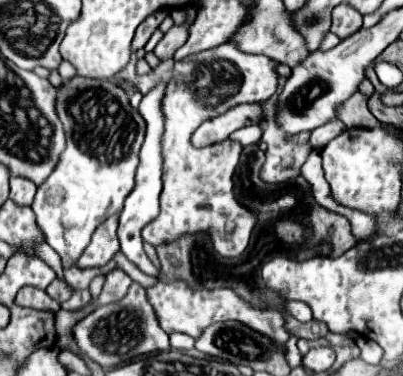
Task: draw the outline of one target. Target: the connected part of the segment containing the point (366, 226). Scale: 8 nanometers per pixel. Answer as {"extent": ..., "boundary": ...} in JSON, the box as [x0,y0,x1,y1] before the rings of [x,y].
{"extent":[352,211,376,241],"boundary":[[[354,211],[352,233],[356,235],[358,241],[374,235],[374,229],[376,229],[376,221],[374,221],[370,215],[366,215],[366,213],[362,213],[362,211]]]}

